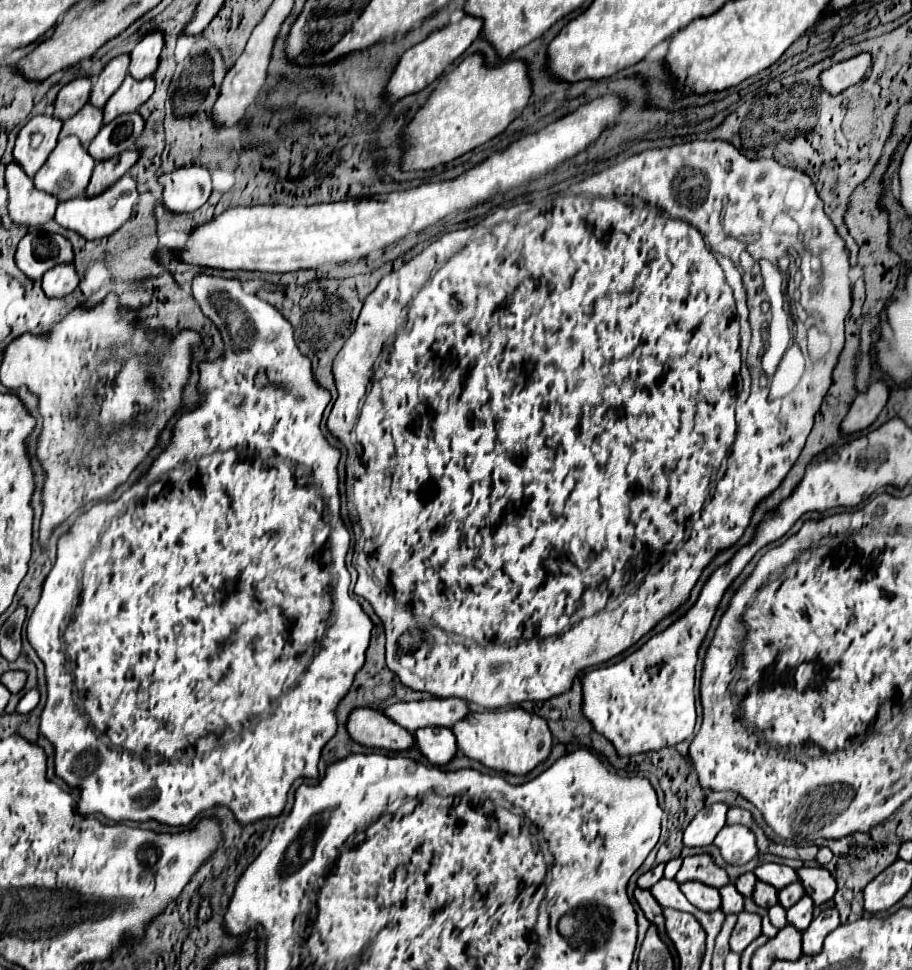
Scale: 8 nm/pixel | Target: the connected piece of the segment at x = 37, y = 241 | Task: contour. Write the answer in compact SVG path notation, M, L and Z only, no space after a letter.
M30 232L20 240L16 252L16 264L28 278L42 278L44 272L58 264L72 262L70 242L52 232Z

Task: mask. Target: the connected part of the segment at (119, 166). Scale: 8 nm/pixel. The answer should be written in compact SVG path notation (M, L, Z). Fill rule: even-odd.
M126 150L126 152L118 154L118 158L110 158L106 162L96 164L86 194L88 196L102 194L102 190L106 190L106 186L112 186L114 182L118 182L118 178L122 178L138 162L138 158L140 158L138 150ZM100 178L104 180L104 186L100 186Z

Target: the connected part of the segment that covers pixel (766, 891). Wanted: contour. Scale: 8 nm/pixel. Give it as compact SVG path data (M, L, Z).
M756 882L752 900L762 908L772 908L774 904L778 904L778 892L774 886L770 886L766 882Z

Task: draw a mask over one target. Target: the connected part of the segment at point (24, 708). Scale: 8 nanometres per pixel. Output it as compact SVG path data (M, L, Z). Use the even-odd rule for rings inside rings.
M34 688L34 690L28 690L28 692L24 694L24 698L18 702L16 712L18 712L18 714L28 714L28 712L38 704L38 700L40 700L38 690L36 690L36 688Z

